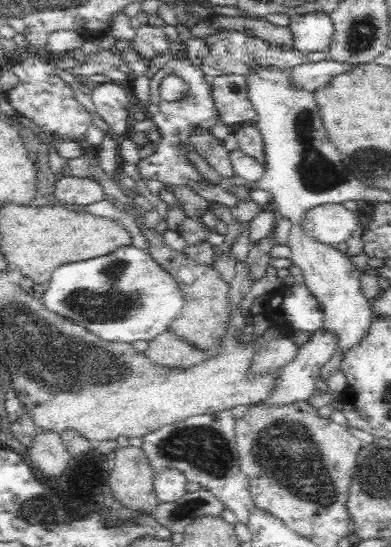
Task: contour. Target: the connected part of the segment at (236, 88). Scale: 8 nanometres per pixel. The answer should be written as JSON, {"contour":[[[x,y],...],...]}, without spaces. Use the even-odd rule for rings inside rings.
{"contour":[[[225,75],[212,80],[210,99],[222,125],[228,128],[257,121],[257,110],[250,99],[249,83],[245,77]]]}

